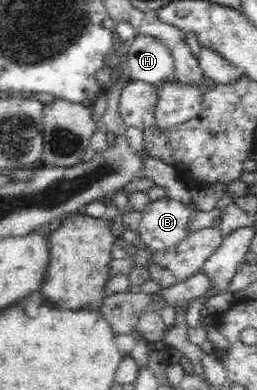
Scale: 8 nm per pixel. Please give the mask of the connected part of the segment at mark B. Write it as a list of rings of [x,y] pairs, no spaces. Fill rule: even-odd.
[[[165,197],[151,202],[142,212],[140,232],[144,244],[155,252],[168,250],[184,241],[191,231],[188,223],[196,207]]]

